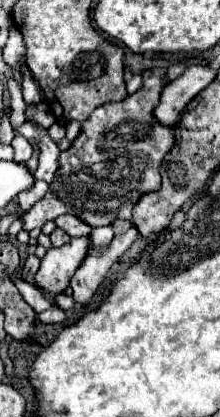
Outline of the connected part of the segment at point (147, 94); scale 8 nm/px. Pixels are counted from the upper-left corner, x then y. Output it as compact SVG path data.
M165 69L145 71L143 87L137 93L125 97L125 101L101 105L91 113L91 117L83 123L81 135L73 141L73 145L65 153L61 153L59 157L61 169L55 181L51 183L47 195L41 201L37 201L27 213L21 215L23 231L41 229L47 221L53 221L65 213L77 215L79 219L87 221L91 227L111 225L115 219L131 219L131 209L135 207L135 201L139 201L143 193L159 189L159 181L161 181L159 165L173 145L173 129L159 125L159 121L155 121L153 117L153 107L155 103L159 103L161 89L165 87L163 77L165 77Z

